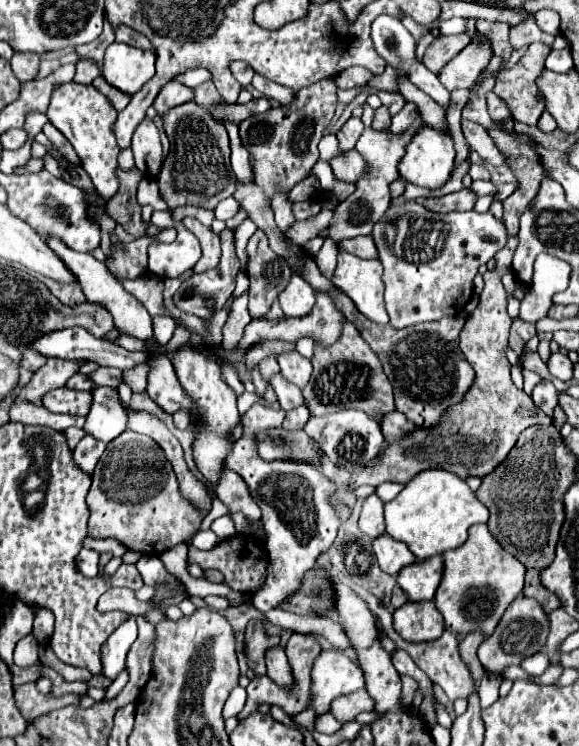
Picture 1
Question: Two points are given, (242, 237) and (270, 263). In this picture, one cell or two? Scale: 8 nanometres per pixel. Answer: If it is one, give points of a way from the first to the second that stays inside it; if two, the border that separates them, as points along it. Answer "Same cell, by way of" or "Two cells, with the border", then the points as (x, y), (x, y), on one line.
Two cells, with the border (246, 272), (248, 268), (247, 244), (249, 243), (251, 236), (253, 236), (253, 234), (258, 229)

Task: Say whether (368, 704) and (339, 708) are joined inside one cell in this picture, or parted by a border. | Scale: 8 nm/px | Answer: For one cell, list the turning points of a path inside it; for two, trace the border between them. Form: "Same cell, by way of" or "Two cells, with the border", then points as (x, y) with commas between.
Same cell, by way of (354, 701)

